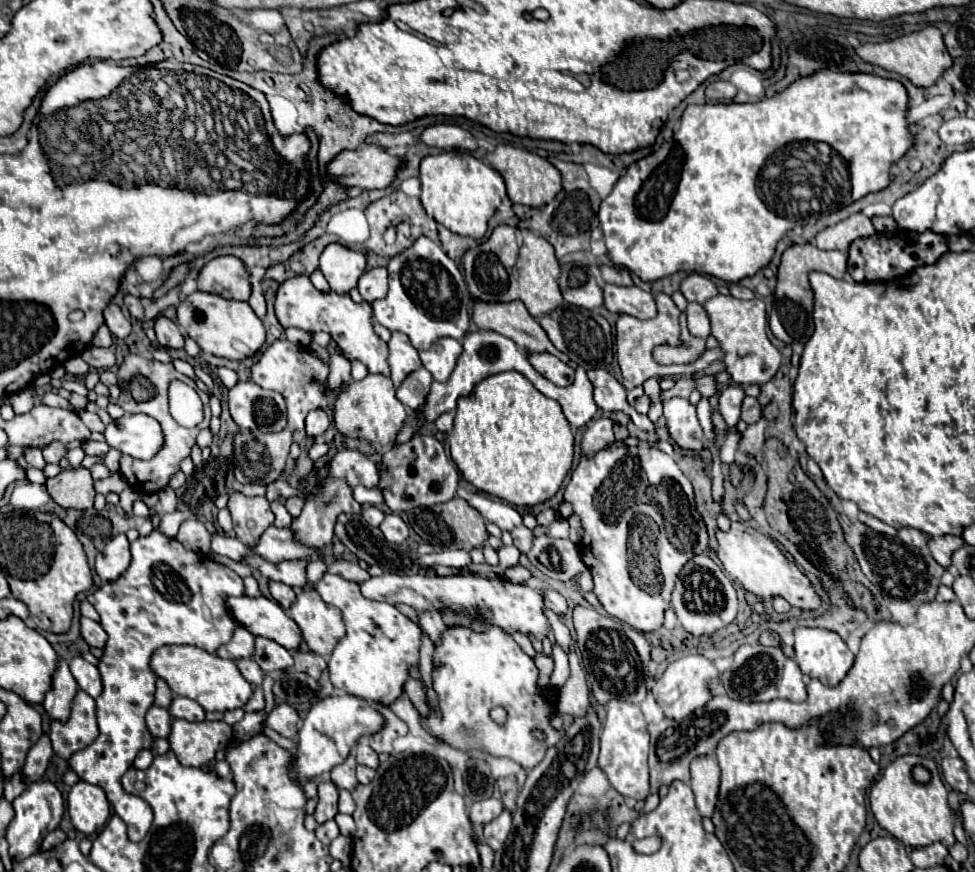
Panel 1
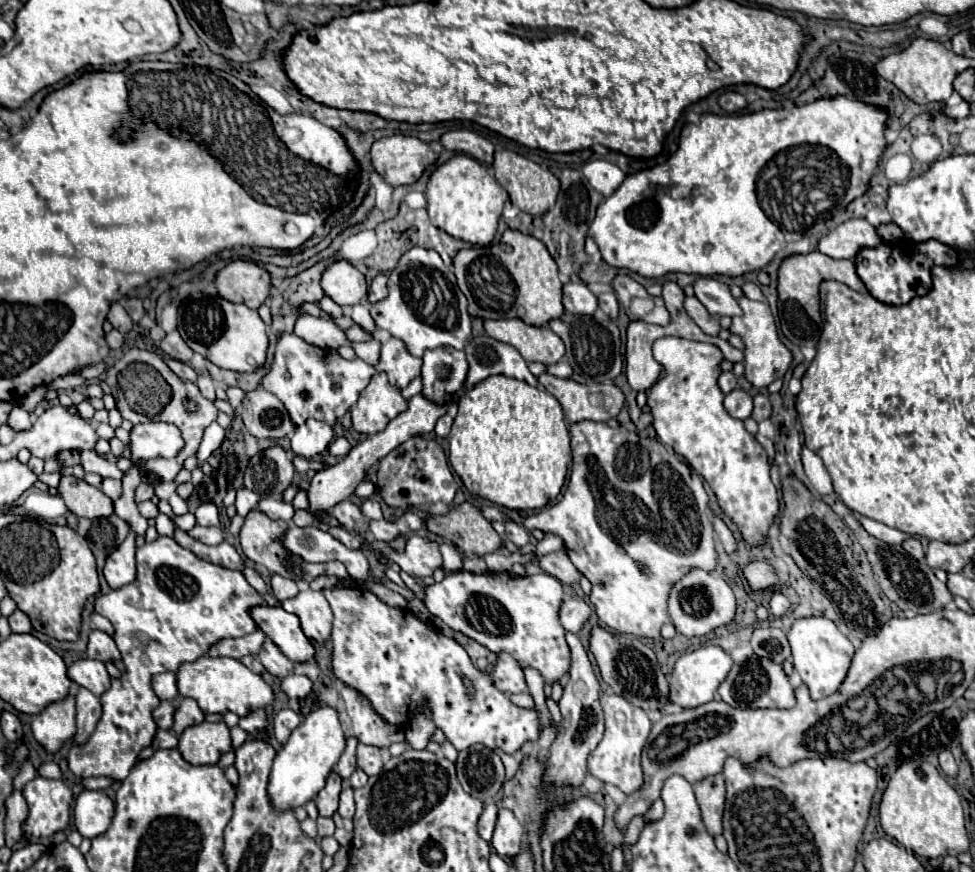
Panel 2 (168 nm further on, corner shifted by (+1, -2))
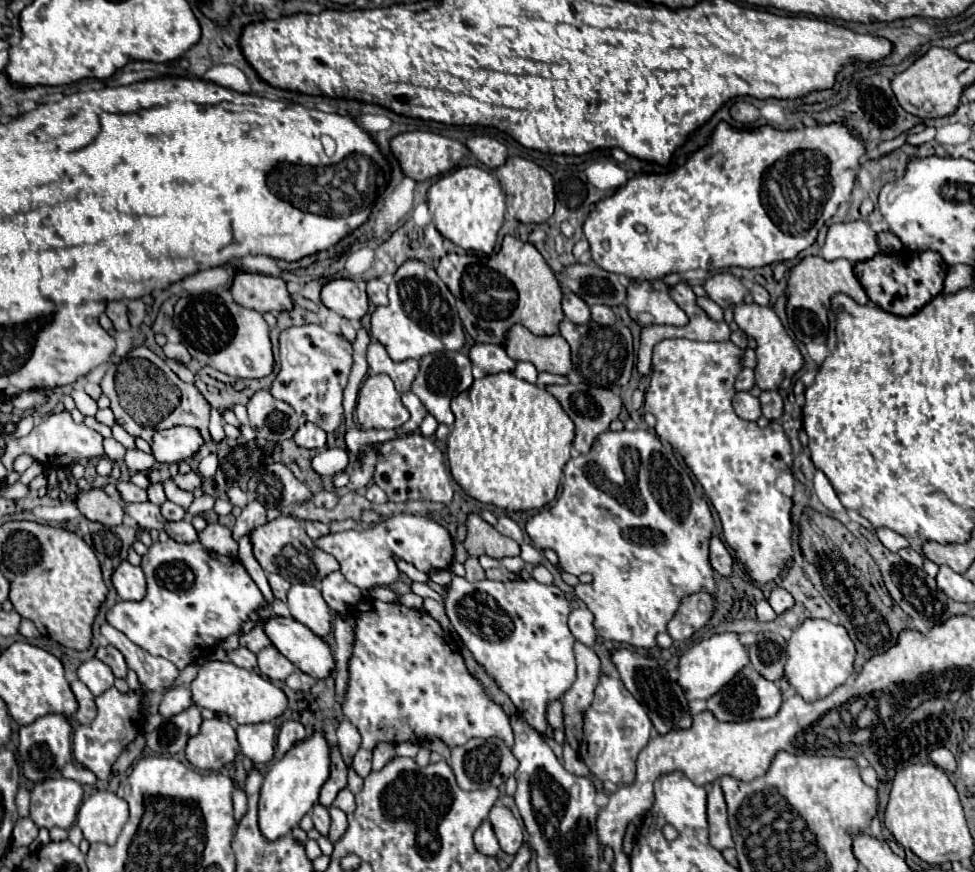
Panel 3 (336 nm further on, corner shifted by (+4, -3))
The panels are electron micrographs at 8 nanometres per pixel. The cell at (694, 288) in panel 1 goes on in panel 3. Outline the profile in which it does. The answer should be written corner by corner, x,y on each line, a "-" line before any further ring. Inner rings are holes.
716,273
712,275
706,283
704,283
704,289
708,291
710,299
716,301
722,309
730,307
730,305
738,305
742,303
744,295
748,293
748,289
744,287
742,279
738,279
736,275
732,273

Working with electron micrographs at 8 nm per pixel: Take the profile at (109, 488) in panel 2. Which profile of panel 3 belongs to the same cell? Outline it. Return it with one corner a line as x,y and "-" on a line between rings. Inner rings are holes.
120,481
120,483
118,483
118,489
120,489
120,493
122,493
122,501
128,501
128,503
130,503
130,501
138,501
138,503
142,503
142,501
148,499
146,490
136,487
134,483
124,483
124,481

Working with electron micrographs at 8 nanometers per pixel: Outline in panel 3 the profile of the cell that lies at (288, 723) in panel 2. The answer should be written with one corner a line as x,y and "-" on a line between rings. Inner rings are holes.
286,721
278,733
278,751
284,755
290,747
294,747
302,739
306,739
304,725
298,721

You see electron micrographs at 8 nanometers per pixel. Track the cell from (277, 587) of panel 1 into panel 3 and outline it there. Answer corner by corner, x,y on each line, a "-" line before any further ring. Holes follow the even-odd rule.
268,573
268,581
270,581
270,587
272,587
274,597
280,599
280,601
286,601
286,593
290,589
290,583
284,577
276,575
276,573

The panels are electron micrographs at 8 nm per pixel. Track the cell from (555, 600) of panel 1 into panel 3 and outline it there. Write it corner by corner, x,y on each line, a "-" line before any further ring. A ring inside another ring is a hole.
572,609
570,619
568,619
568,627
580,643
584,643
588,647
594,645
598,633
594,629
594,615
588,609

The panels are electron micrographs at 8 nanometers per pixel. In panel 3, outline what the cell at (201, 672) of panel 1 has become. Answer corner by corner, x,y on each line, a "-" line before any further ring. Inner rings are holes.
208,661
198,669
198,677
190,683
192,699
196,705
210,711
222,711
238,725
264,723
280,717
288,707
288,697
282,689
272,685
256,671
246,671
230,661

